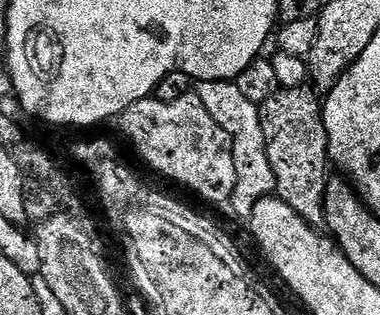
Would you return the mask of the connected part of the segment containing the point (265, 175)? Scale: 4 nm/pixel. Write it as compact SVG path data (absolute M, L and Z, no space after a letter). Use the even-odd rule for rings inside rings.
M221 79L213 82L198 80L194 84L193 91L203 101L207 113L211 114L211 117L232 137L236 185L229 205L241 216L241 219L247 219L258 201L276 190L274 171L267 160L266 142L263 141L260 106L248 101L240 92L237 83L232 80Z

